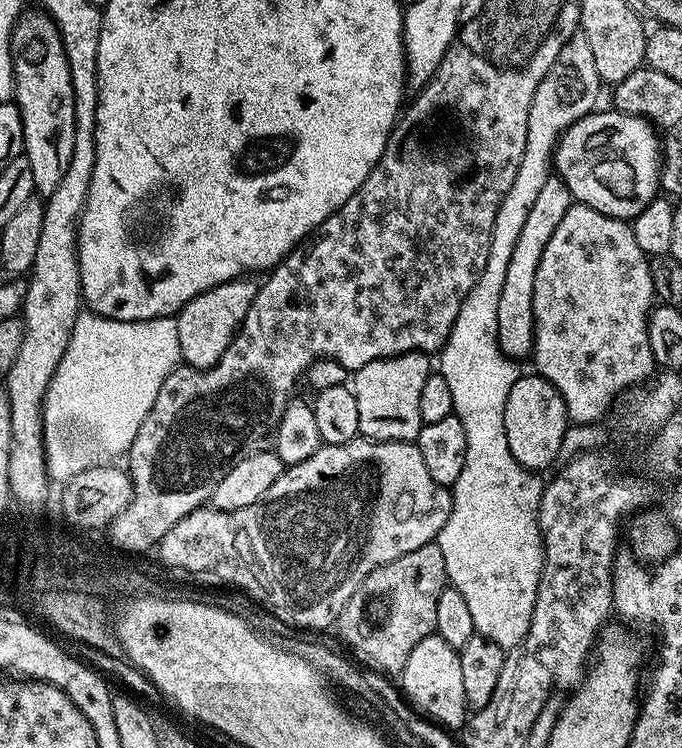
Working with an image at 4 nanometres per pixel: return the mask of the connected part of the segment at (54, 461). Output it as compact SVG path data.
M91 310L77 316L72 337L62 354L62 362L58 362L58 370L52 375L48 393L44 395L44 453L48 459L49 477L53 481L60 480L59 482L67 482L73 480L78 474L82 474L82 470L93 468L99 464L112 464L115 461L115 456L123 457L138 434L138 426L142 426L146 414L150 414L150 406L154 406L154 398L158 398L158 390L162 390L162 382L166 382L168 375L180 363L178 330L176 329L176 321L173 317L163 316L153 320L122 322L121 320L111 320L105 316L98 316Z

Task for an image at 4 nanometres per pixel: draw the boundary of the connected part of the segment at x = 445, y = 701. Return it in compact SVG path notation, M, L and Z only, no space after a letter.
M433 634L417 642L414 650L410 650L410 658L406 660L406 666L398 677L398 684L408 703L427 719L448 730L463 729L470 709L462 682L460 653L442 637Z

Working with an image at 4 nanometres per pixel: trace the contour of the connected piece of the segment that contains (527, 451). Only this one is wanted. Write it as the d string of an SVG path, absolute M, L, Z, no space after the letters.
M522 374L518 382L514 382L513 389L506 398L503 425L506 427L506 440L514 458L524 468L540 472L555 460L566 430L570 428L570 421L561 392L543 376L531 375Z

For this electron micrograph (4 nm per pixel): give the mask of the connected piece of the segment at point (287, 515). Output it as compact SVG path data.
M357 438L345 444L324 444L317 452L310 454L306 462L289 464L284 473L268 488L268 493L260 497L258 502L250 506L242 506L242 510L218 510L211 506L195 508L182 522L178 522L160 539L158 560L165 569L181 568L184 572L193 572L196 576L209 576L212 580L221 580L233 589L239 590L256 600L263 608L268 608L282 622L291 624L293 629L328 628L337 623L340 611L350 602L350 594L362 586L366 574L370 574L378 566L386 562L394 562L394 558L402 558L402 554L410 554L410 550L418 550L418 546L433 543L436 536L446 526L446 518L450 518L452 509L452 493L445 485L436 484L430 478L430 470L426 470L426 462L422 462L422 454L415 443L402 440L369 440Z

